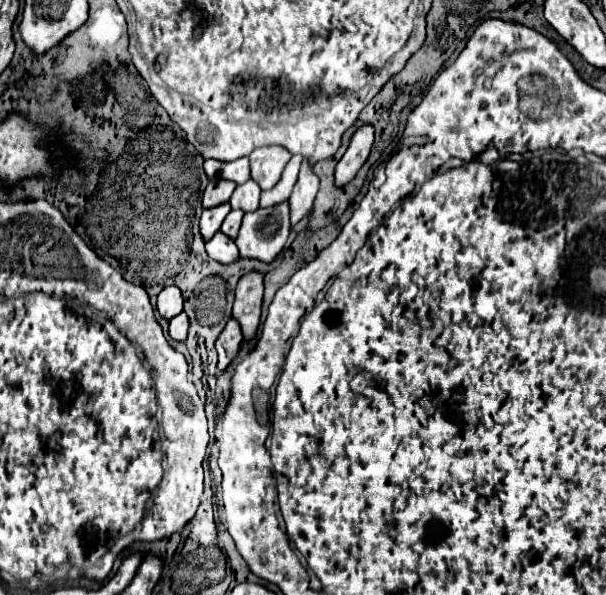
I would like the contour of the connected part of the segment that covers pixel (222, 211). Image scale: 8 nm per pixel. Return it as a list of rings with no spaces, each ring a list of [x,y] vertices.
[[[223,203],[221,207],[213,207],[209,211],[203,211],[201,213],[201,219],[199,219],[199,231],[201,231],[201,237],[205,241],[209,241],[221,227],[225,215],[231,211],[229,203]]]

